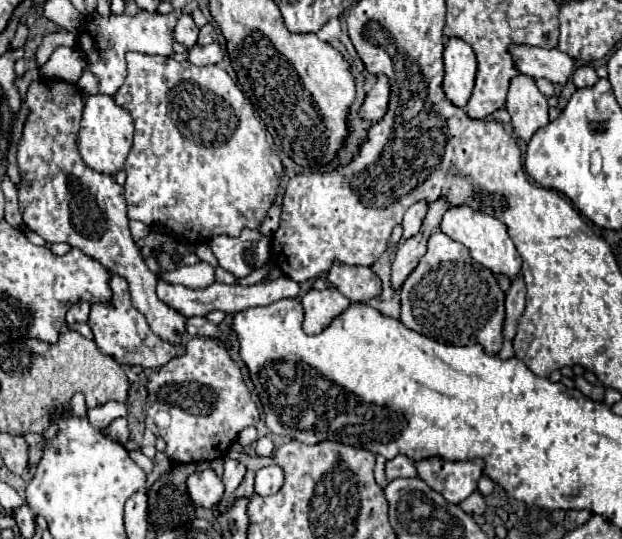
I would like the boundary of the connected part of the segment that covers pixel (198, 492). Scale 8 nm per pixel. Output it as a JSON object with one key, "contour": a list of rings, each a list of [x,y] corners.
{"contour":[[[206,468],[204,472],[194,472],[186,484],[192,500],[204,508],[214,508],[224,496],[222,480],[212,468]]]}

